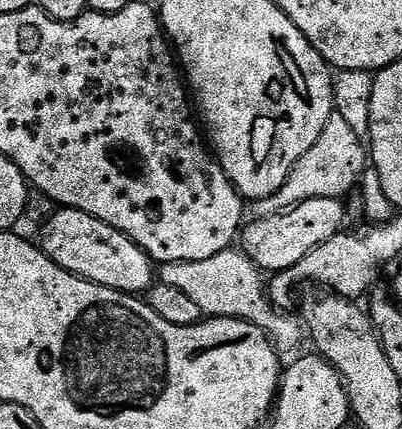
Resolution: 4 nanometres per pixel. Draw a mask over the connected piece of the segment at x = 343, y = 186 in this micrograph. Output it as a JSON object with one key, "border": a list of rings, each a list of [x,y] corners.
{"border":[[[333,112],[327,119],[327,123],[323,127],[323,135],[319,135],[319,139],[315,139],[315,143],[311,147],[311,151],[307,151],[307,155],[303,155],[303,159],[299,159],[299,163],[295,163],[295,167],[291,167],[291,175],[287,175],[287,179],[283,183],[283,187],[279,187],[279,191],[275,191],[275,195],[267,195],[258,201],[250,201],[247,205],[247,213],[252,220],[267,219],[271,215],[279,215],[286,213],[289,209],[294,209],[299,203],[307,203],[307,199],[345,199],[350,196],[349,192],[354,192],[362,178],[362,174],[367,168],[367,145],[359,135],[355,135],[354,129],[343,119],[343,115]]]}

